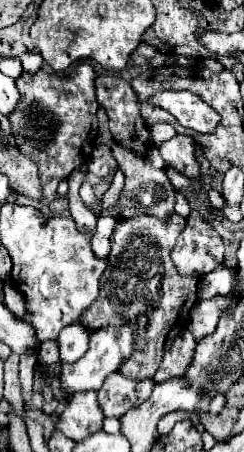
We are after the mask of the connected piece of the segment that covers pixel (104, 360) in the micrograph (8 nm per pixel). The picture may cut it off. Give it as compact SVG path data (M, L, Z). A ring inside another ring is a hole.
M140 315L136 325L124 325L124 327L106 327L100 331L92 331L90 333L90 349L86 351L86 355L76 361L74 365L62 365L60 369L60 385L62 391L68 395L78 393L78 391L98 391L100 383L104 383L104 379L118 371L120 365L124 363L124 359L128 359L128 355L132 353L132 339L134 339L134 331L140 331L146 327L146 315Z

